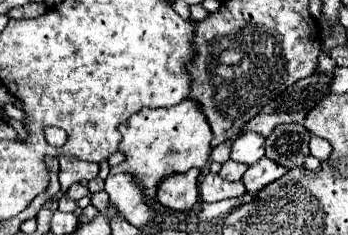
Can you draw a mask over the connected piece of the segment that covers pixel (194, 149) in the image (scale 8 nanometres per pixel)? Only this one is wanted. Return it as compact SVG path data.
M186 97L182 103L174 107L154 107L140 111L138 115L132 115L128 123L120 127L120 133L120 151L126 155L126 161L118 167L112 167L110 173L132 173L142 183L146 199L156 197L156 185L166 175L184 173L192 167L202 169L208 163L212 151L210 125L206 123L206 117L202 117L202 107L198 107L198 103L194 103L194 99L190 97Z

